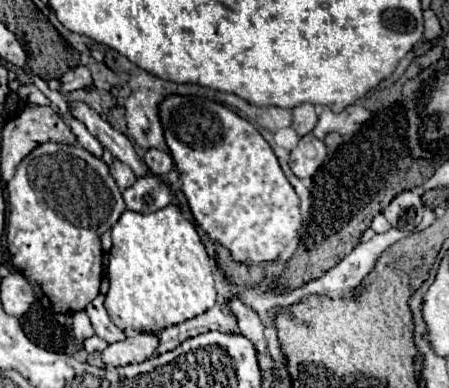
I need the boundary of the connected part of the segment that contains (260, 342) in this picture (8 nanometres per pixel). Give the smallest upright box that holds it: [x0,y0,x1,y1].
[228,299,274,369]

